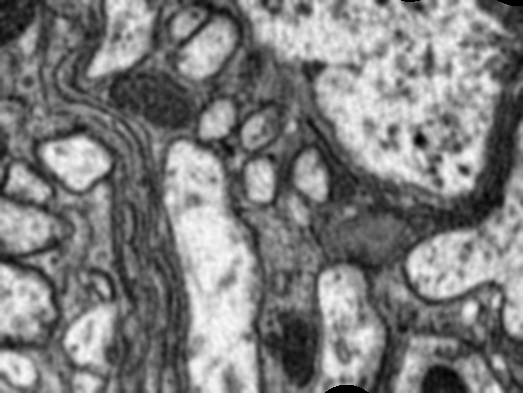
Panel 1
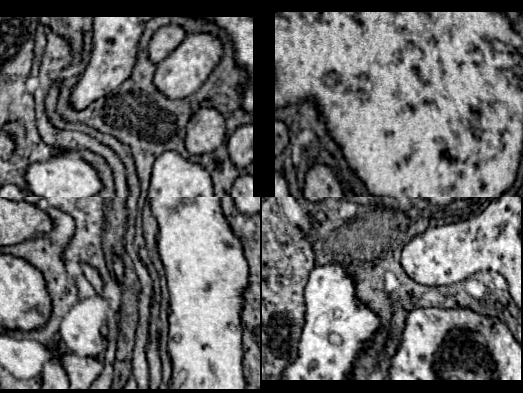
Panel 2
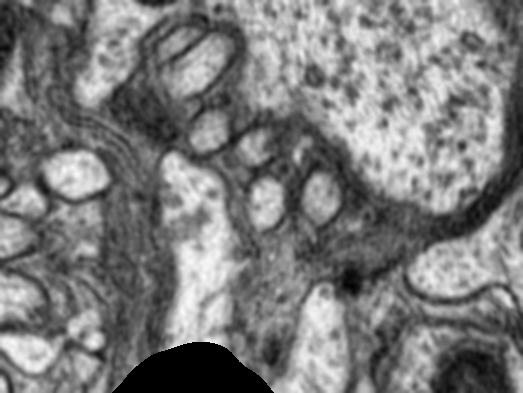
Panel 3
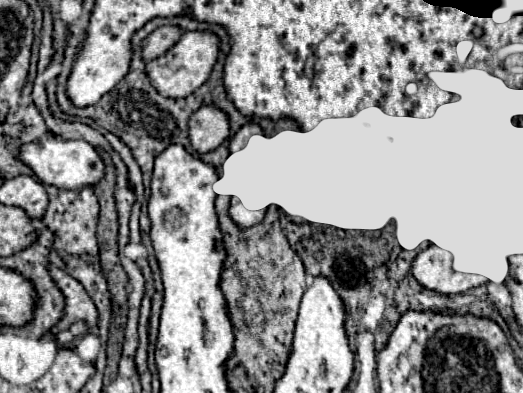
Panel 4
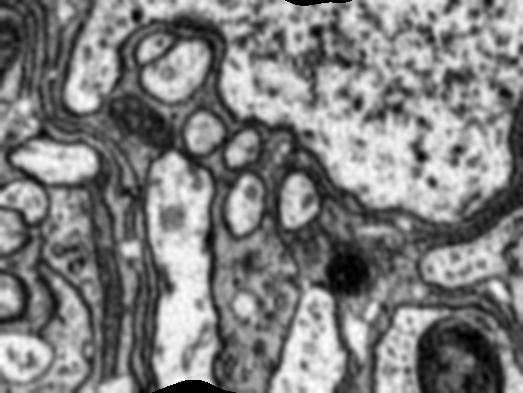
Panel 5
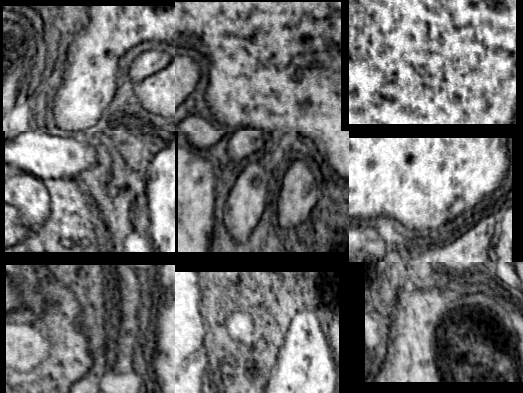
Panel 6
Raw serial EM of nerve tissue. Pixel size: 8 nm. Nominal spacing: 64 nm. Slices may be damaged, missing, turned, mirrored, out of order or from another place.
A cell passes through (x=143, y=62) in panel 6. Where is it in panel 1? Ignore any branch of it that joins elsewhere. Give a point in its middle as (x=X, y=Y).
(x=188, y=21)

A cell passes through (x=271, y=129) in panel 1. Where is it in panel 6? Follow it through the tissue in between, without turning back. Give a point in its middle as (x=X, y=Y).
(x=248, y=139)

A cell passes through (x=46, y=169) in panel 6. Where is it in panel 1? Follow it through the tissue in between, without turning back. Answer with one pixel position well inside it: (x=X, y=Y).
(x=77, y=161)

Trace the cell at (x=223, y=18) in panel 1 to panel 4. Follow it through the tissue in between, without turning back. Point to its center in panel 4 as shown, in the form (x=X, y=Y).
(x=185, y=67)

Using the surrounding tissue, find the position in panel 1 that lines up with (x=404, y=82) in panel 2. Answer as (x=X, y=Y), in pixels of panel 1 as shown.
(x=387, y=72)

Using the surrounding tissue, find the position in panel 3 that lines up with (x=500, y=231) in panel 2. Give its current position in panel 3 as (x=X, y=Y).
(x=501, y=242)

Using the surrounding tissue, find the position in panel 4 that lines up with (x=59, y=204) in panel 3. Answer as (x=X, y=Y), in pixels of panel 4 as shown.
(x=58, y=194)

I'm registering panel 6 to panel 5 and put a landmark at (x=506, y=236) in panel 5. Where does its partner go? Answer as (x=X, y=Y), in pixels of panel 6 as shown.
(x=485, y=237)

